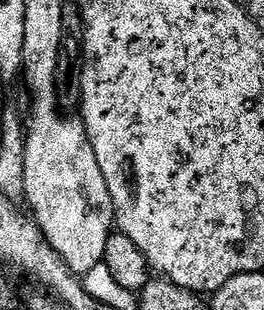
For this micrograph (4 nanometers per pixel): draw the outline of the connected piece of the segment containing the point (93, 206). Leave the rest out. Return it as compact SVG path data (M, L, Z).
M23 33L23 80L29 86L29 91L33 94L33 121L29 123L27 134L25 136L25 193L24 202L29 202L28 210L31 212L32 218L35 220L41 232L47 237L47 241L55 249L55 253L59 253L59 257L67 266L73 270L74 276L81 277L88 271L93 271L96 267L102 266L105 250L107 249L107 241L109 236L115 231L115 212L113 202L111 201L111 193L107 189L107 181L103 181L103 169L99 169L99 161L95 161L95 149L91 149L91 141L85 132L84 122L80 118L64 119L61 111L57 108L57 62L61 59L63 53L63 43L29 43L29 34Z

